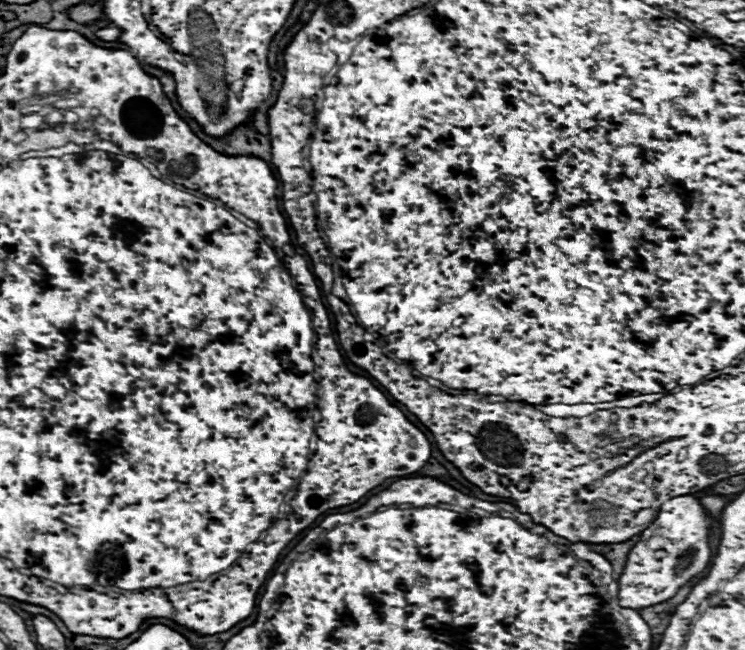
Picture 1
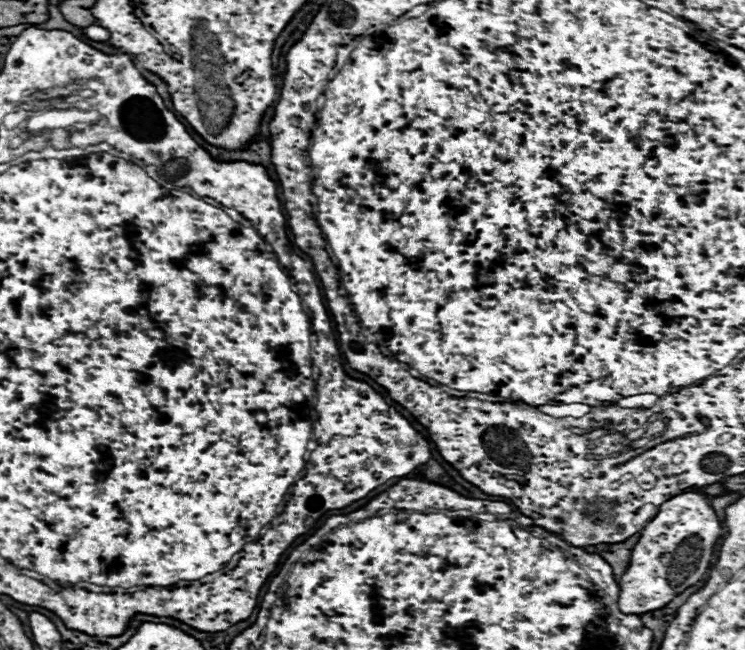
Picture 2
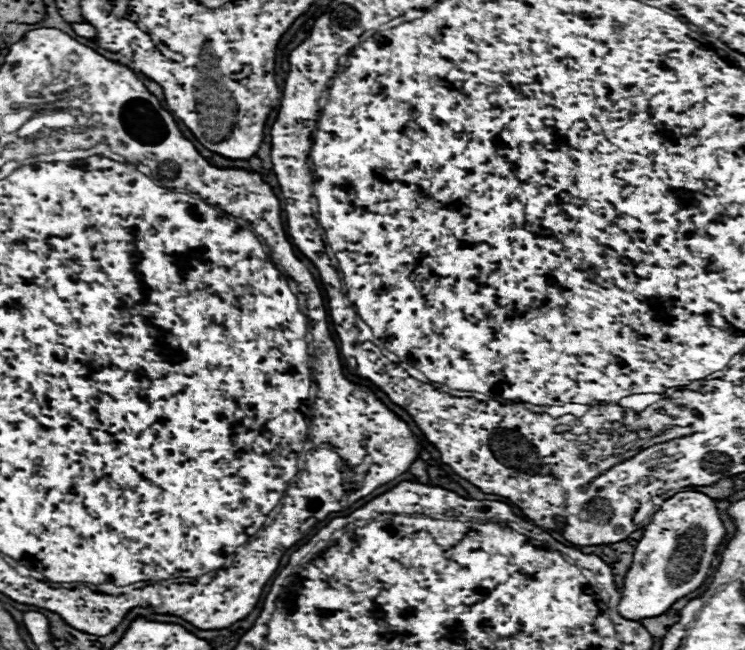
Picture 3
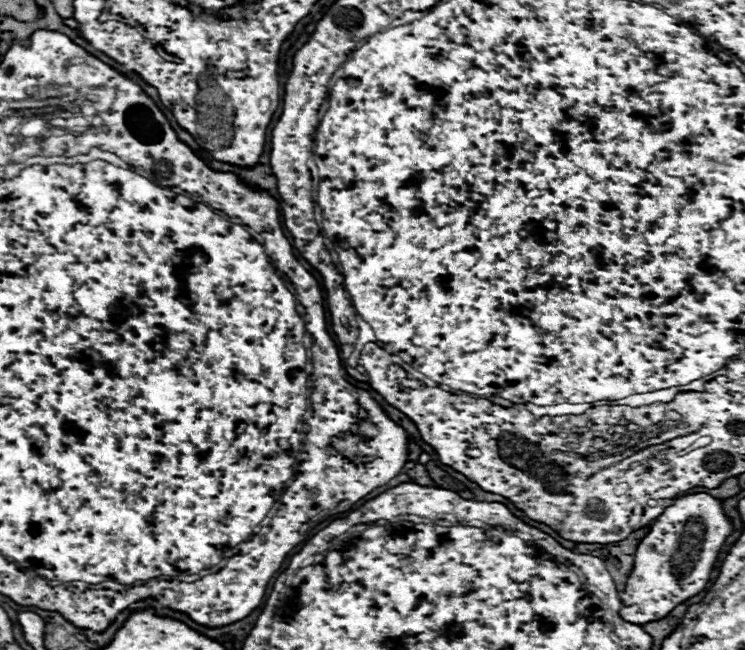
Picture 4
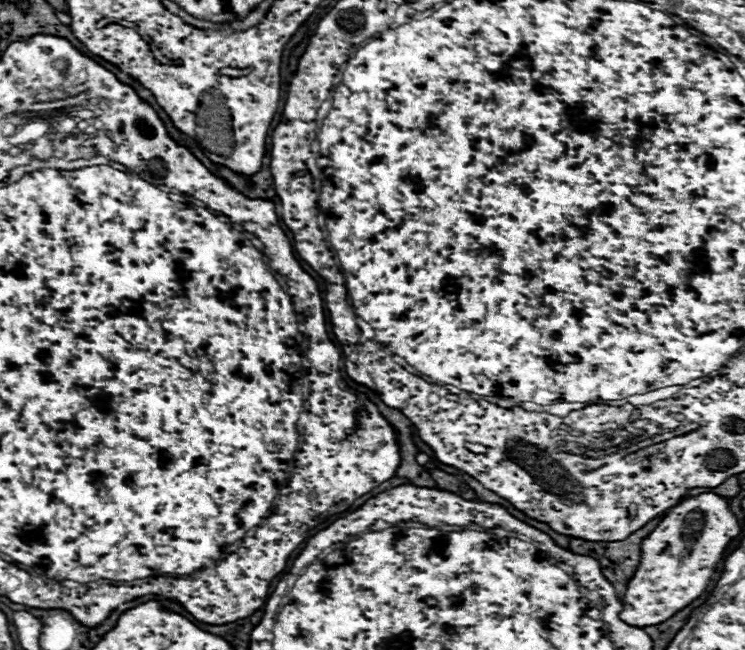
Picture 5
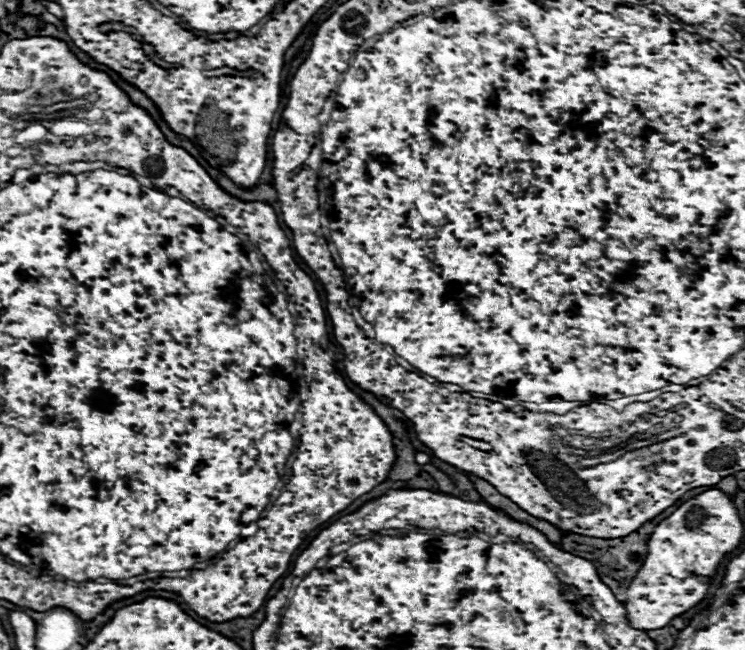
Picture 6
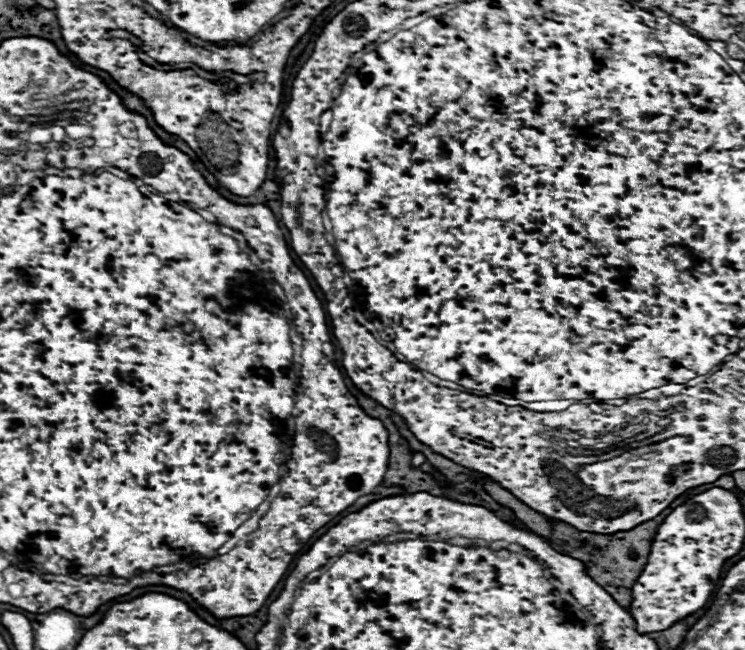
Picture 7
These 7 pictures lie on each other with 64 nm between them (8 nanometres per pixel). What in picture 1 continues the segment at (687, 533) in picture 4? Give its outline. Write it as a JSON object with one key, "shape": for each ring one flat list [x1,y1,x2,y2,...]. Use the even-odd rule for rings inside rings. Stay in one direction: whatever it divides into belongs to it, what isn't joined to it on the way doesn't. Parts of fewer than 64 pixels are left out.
{"shape":[[678,496,660,506,656,520,640,534,640,542,628,552,624,570,618,578,620,606,646,608,674,596,690,578,700,574,710,562,708,548,710,518,694,496]]}

